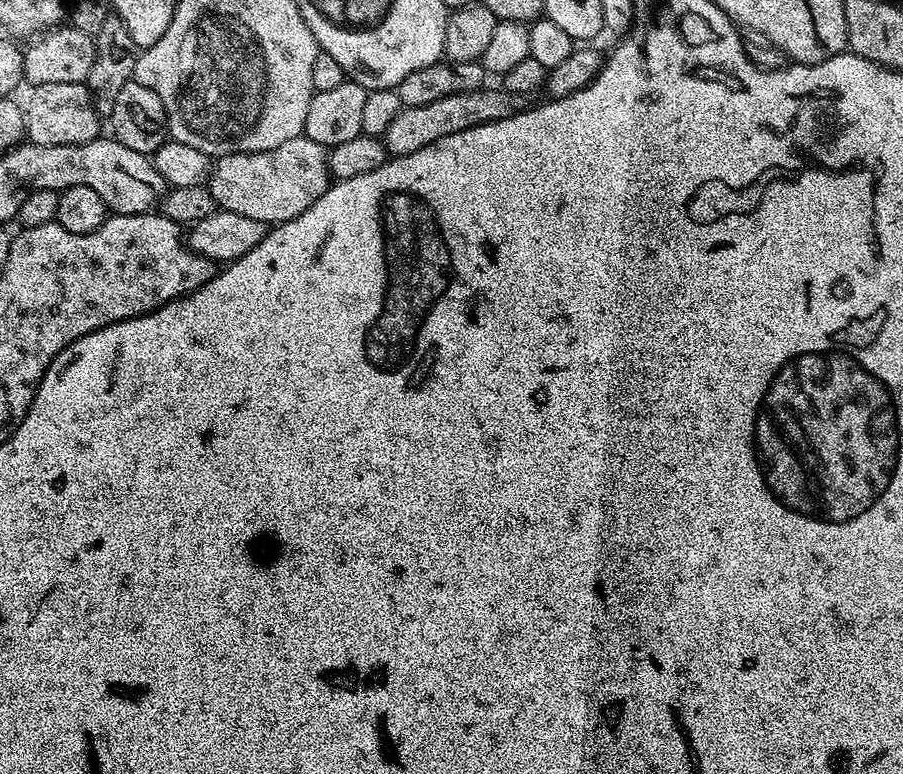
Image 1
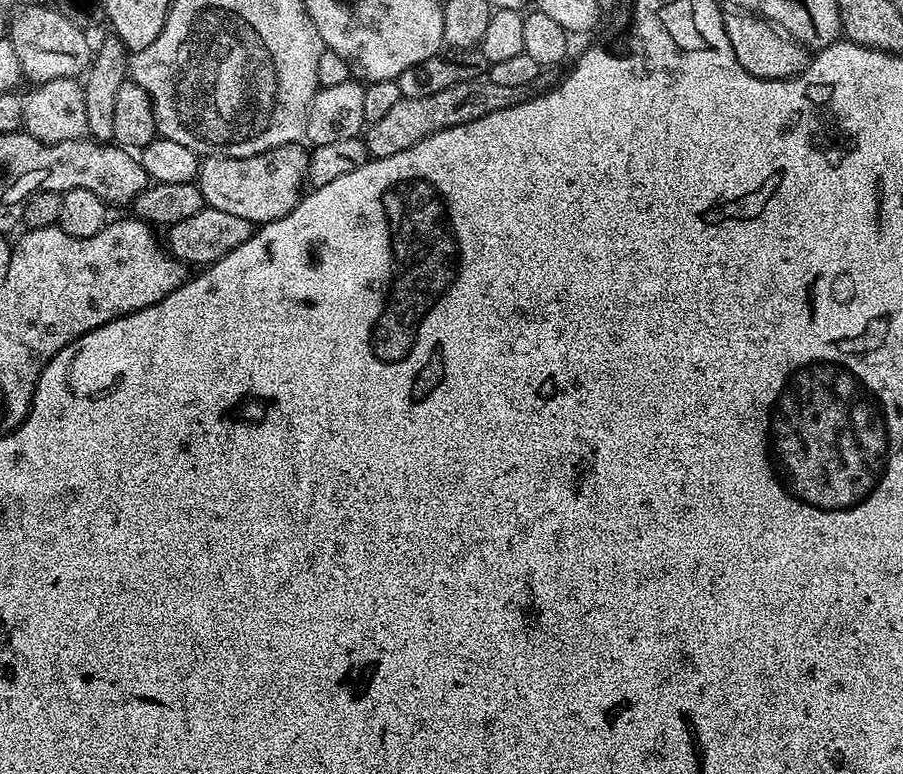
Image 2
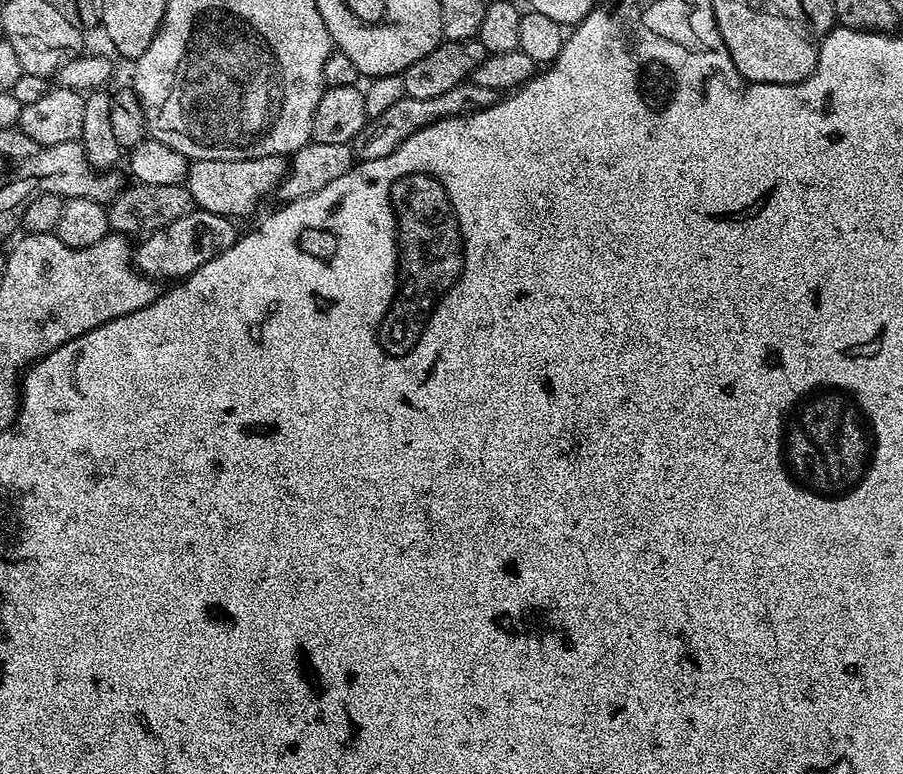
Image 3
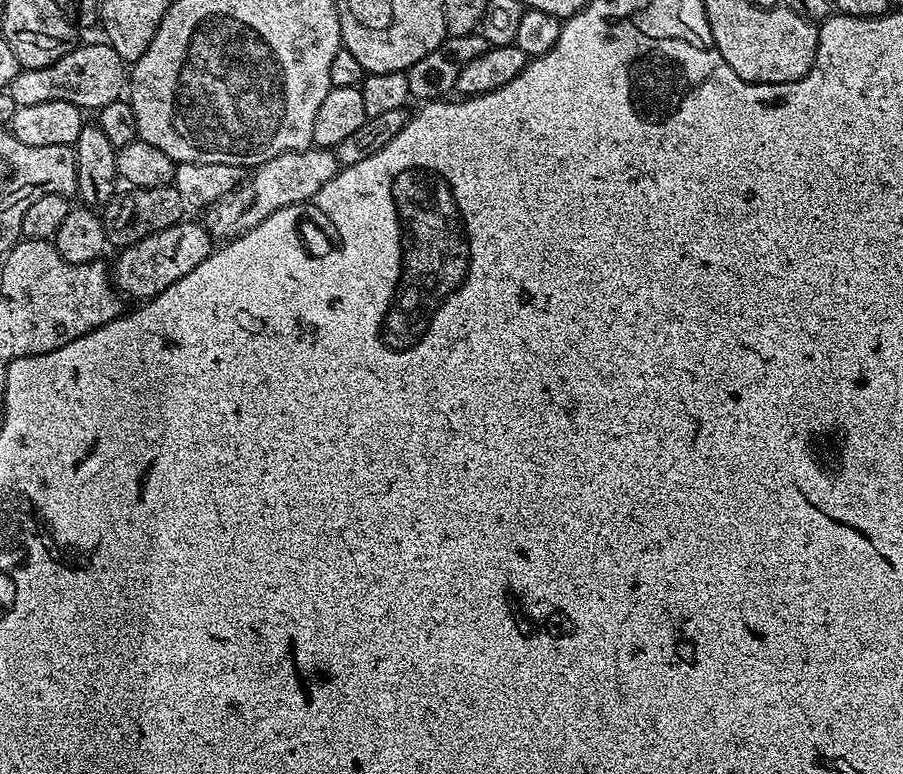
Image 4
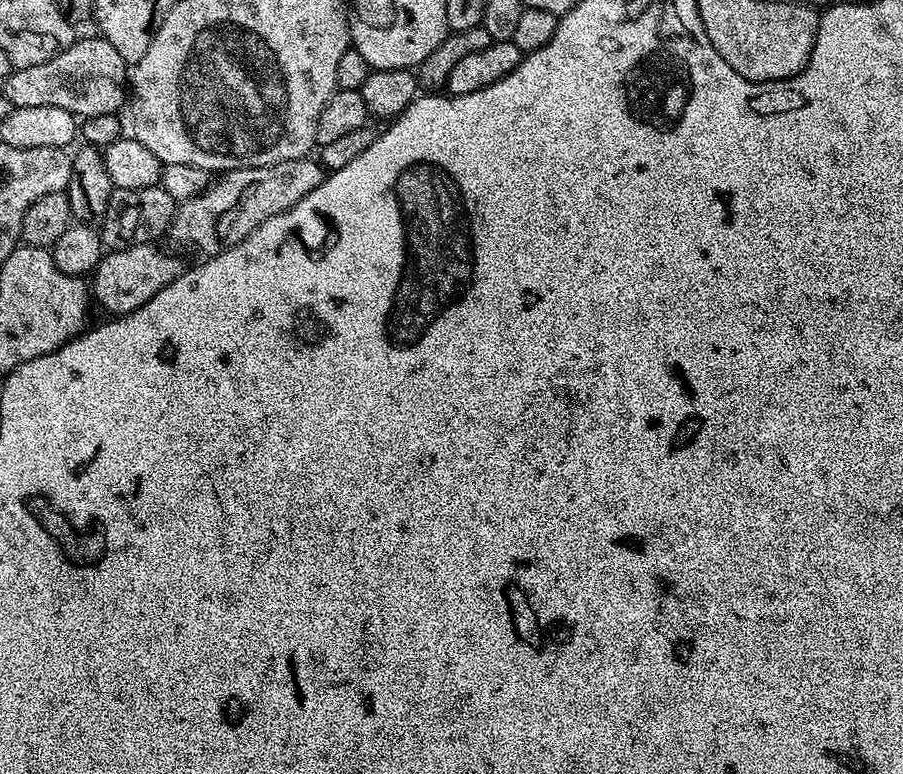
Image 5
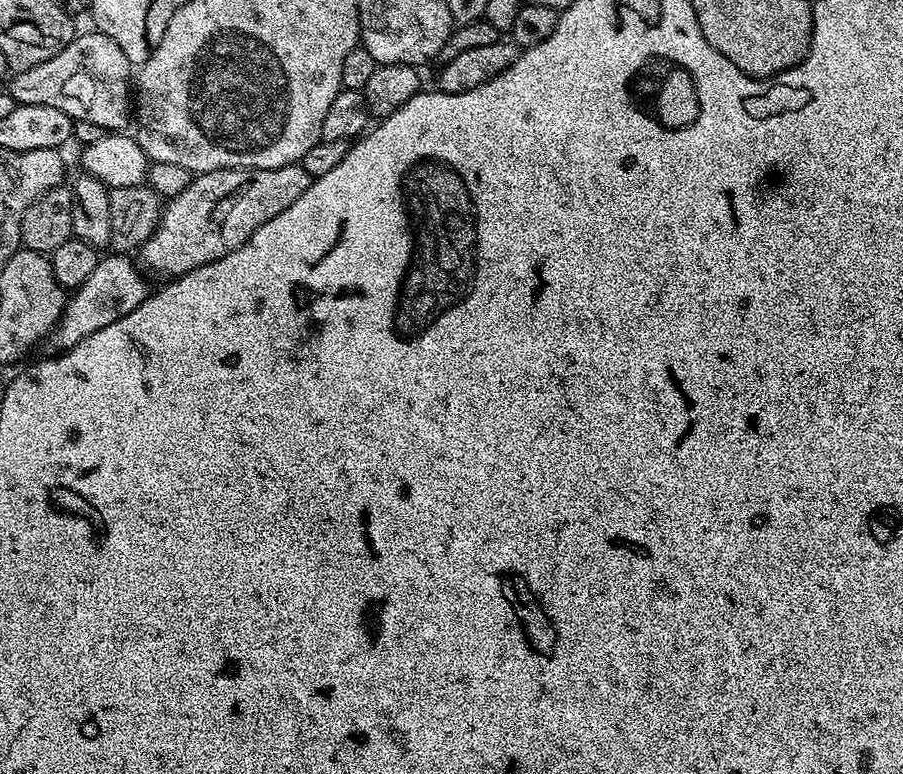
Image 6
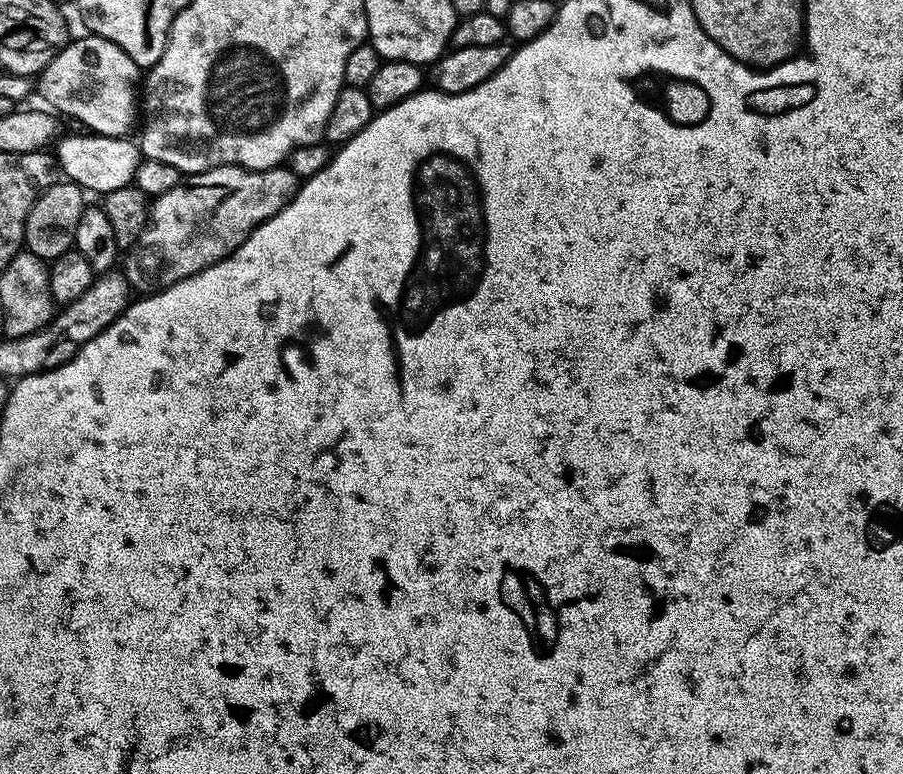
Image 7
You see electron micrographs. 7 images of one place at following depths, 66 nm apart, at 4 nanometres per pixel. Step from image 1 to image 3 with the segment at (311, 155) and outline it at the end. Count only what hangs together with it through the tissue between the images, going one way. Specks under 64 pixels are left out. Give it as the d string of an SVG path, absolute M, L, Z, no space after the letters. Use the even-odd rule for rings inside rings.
M267 156L253 160L193 160L188 166L186 187L192 203L201 212L229 218L248 216L268 195L280 187L286 171L282 156Z

